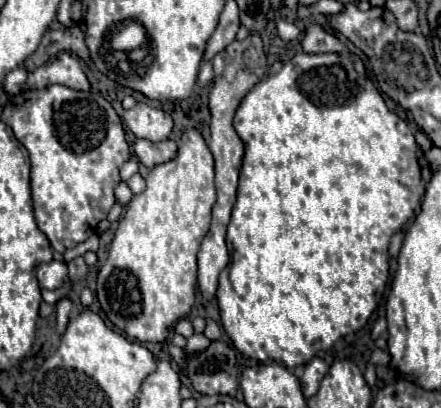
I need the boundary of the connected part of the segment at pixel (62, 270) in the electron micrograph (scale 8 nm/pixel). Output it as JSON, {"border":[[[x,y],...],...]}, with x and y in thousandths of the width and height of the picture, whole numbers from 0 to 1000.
{"border":[[[134,640],[98,645],[84,659],[84,684],[88,684],[88,703],[93,708],[125,713],[152,689],[152,650],[134,645]]]}

